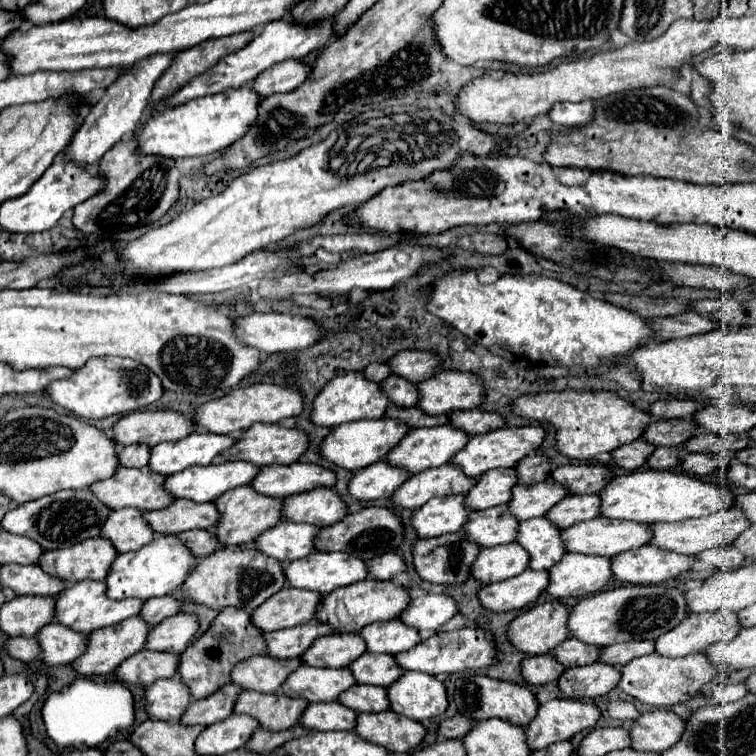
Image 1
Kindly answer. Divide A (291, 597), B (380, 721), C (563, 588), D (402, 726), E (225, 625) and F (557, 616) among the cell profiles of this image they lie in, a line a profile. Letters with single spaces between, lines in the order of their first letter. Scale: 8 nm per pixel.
A
B D
C
E
F

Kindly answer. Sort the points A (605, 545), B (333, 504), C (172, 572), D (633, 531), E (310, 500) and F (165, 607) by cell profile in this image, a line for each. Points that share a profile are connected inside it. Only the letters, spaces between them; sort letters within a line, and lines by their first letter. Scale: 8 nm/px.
A D
B E
C
F

